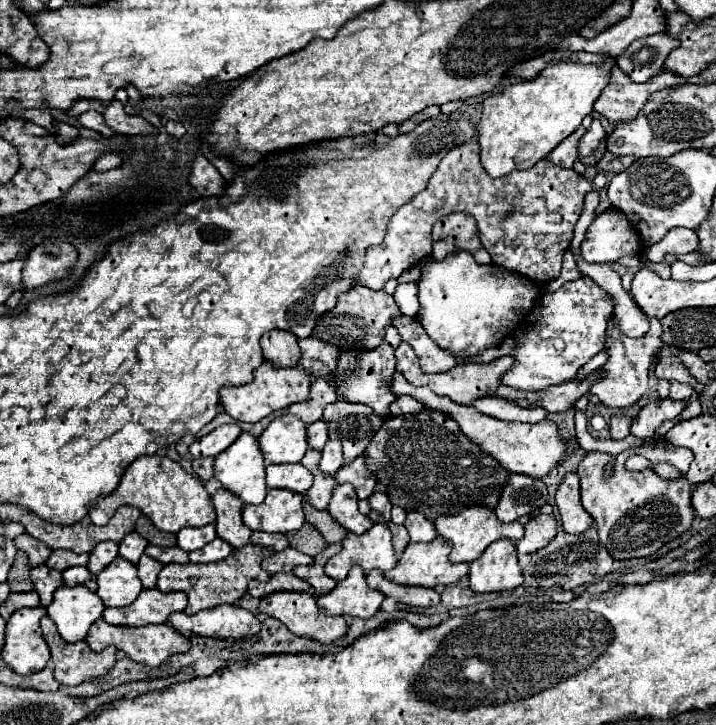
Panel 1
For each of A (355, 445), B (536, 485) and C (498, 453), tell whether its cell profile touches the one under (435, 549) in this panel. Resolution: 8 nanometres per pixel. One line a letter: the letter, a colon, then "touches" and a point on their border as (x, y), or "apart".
A: apart
B: apart
C: apart

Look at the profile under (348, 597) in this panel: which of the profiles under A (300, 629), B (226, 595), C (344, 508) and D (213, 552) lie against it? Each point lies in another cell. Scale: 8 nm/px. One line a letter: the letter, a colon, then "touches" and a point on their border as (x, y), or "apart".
A: touches (324, 613)
B: apart
C: apart
D: apart

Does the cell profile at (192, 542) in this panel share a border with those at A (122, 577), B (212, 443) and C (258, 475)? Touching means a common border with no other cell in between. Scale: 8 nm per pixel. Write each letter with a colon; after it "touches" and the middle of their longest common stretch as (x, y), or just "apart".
A: apart
B: apart
C: apart

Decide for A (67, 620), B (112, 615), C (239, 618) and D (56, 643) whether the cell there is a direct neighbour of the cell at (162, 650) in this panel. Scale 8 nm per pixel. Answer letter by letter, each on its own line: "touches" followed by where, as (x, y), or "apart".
A: touches (90, 627)
B: touches (131, 627)
C: touches (178, 630)
D: touches (102, 649)

